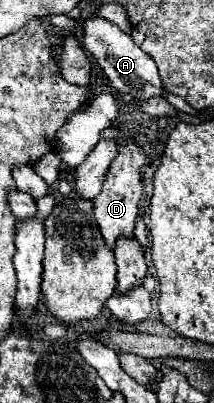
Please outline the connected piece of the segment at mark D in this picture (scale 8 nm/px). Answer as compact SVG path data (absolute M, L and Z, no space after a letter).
M125 141L121 145L119 155L113 159L107 171L107 179L103 183L103 193L99 193L93 203L95 203L95 221L99 225L99 231L107 243L107 247L113 249L115 241L119 237L133 237L137 213L139 213L139 199L141 199L141 165L145 161L145 155L141 153L139 145L135 141Z

